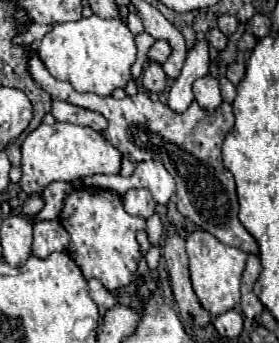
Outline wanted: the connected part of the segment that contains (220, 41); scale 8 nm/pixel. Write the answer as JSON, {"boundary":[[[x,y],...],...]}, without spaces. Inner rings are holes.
{"boundary":[[[211,29],[209,31],[209,43],[217,49],[217,51],[225,51],[227,43],[229,43],[229,37],[223,35],[219,29]]]}

